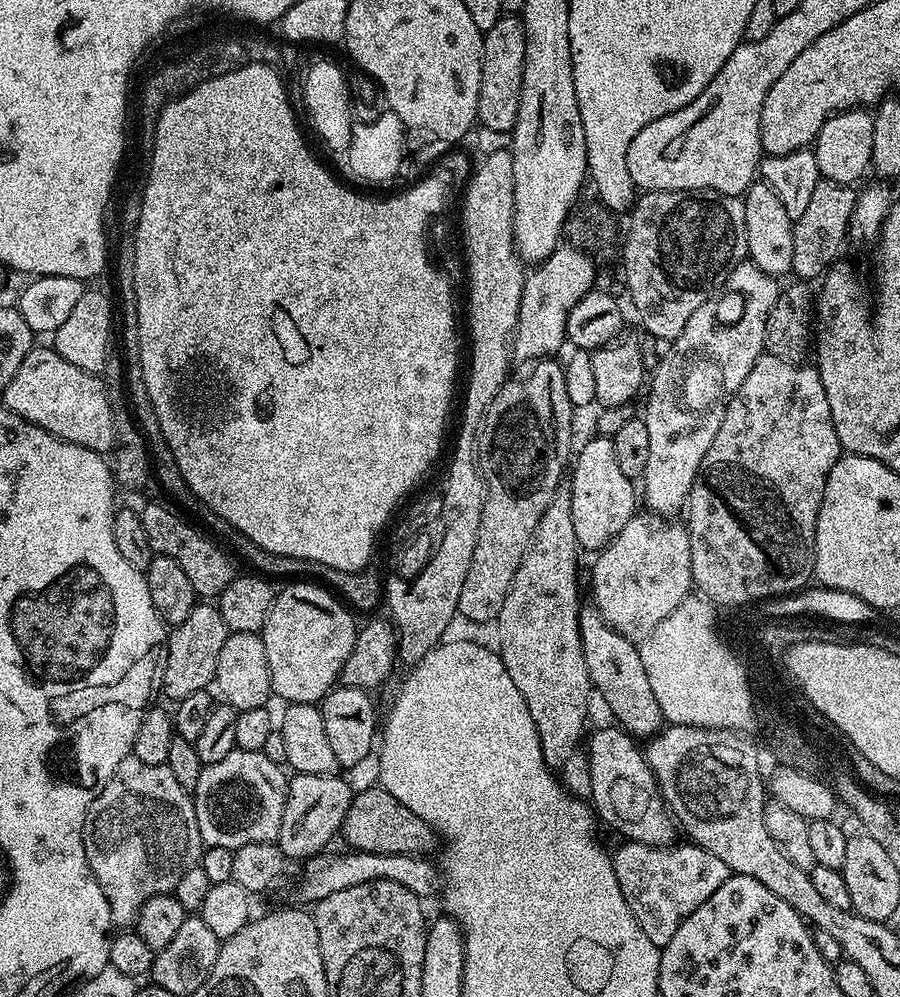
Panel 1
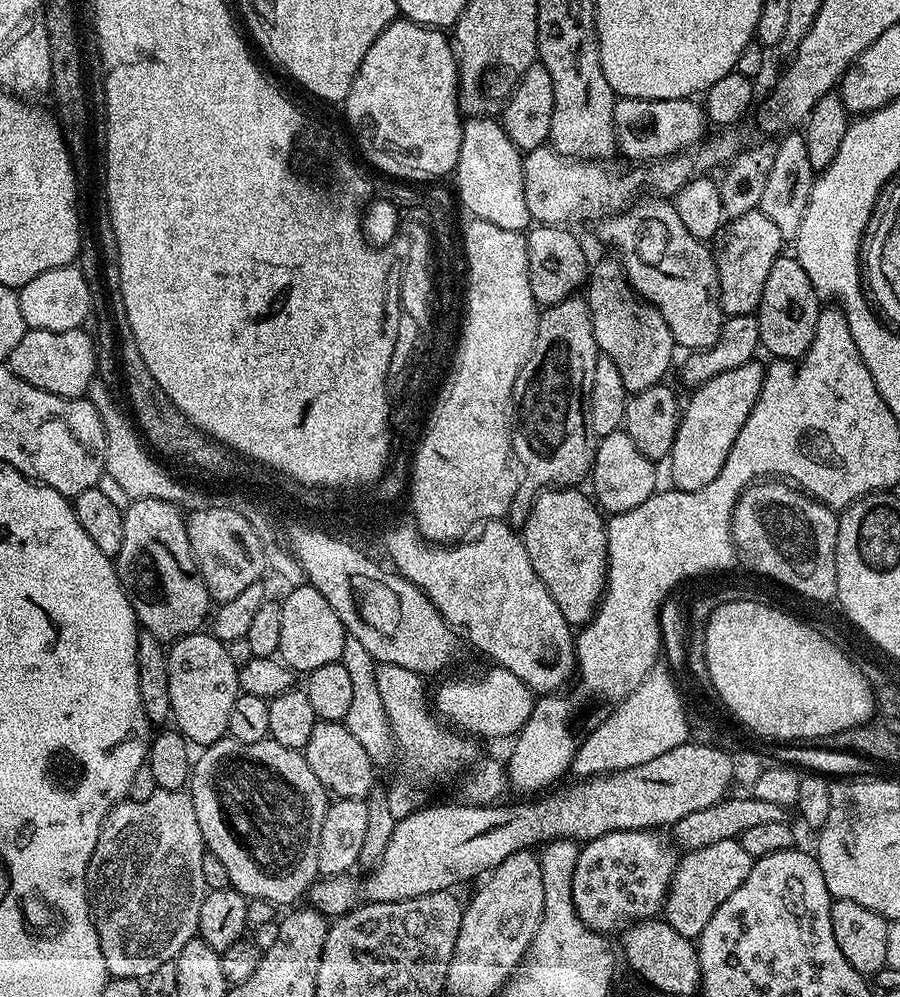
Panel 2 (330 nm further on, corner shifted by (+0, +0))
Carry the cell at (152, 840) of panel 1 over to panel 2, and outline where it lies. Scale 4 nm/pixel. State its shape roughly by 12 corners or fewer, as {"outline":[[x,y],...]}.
{"outline":[[187,791],[123,799],[88,863],[112,978],[199,933],[205,851]]}

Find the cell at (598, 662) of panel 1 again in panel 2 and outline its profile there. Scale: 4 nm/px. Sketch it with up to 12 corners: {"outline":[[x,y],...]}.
{"outline":[[579,487],[541,491],[522,539],[569,626],[608,583],[608,529]]}

